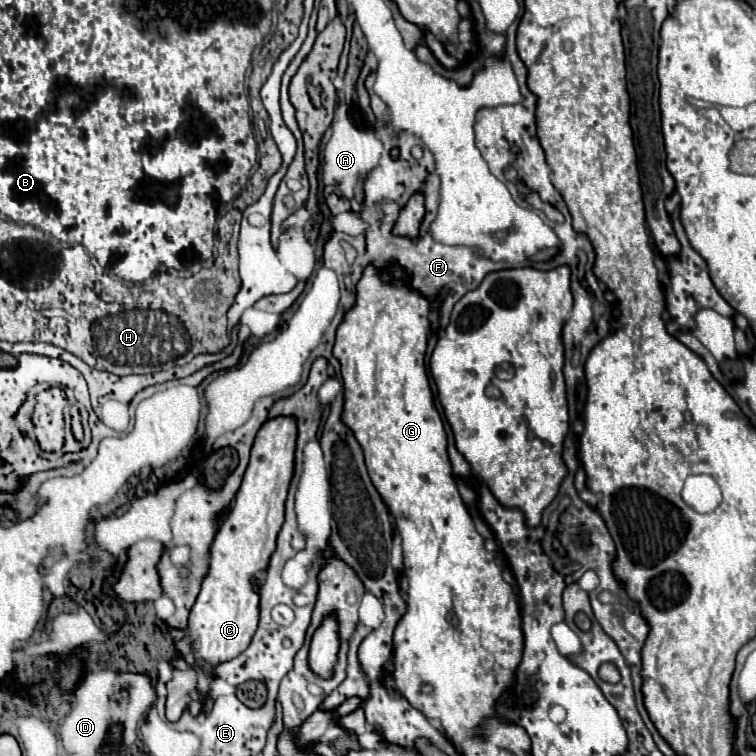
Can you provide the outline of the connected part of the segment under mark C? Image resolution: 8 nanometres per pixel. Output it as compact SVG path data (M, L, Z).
M273 417L263 423L259 429L259 435L255 437L251 459L243 477L243 483L237 491L235 505L227 513L221 529L215 535L215 541L211 545L211 559L209 559L209 571L207 577L201 583L201 591L197 595L197 601L189 615L189 641L195 657L203 657L203 661L195 661L193 667L187 671L173 671L173 679L167 683L167 719L177 721L183 713L183 709L189 703L189 689L197 689L197 675L205 669L215 667L221 661L229 661L237 657L241 651L245 651L257 631L259 623L259 573L269 567L269 559L277 547L277 535L283 525L283 505L287 499L289 483L293 477L295 467L295 447L297 447L297 419L295 417Z

